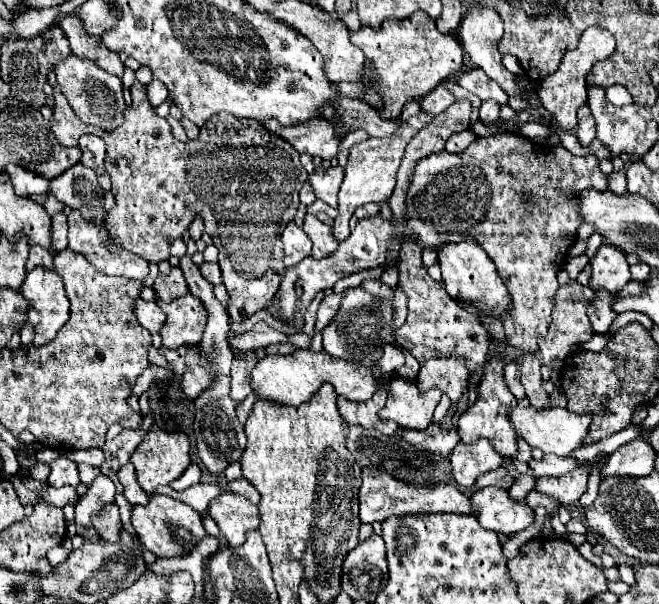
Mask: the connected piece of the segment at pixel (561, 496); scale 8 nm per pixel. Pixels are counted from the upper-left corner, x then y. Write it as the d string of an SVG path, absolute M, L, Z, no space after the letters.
M575 469L575 473L567 473L561 477L543 477L543 479L537 479L535 491L569 507L575 501L579 501L579 497L587 489L587 477L589 473L583 469Z

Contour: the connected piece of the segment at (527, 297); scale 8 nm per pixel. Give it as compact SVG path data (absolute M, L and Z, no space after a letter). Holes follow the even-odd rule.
M499 133L495 137L475 139L459 155L441 151L423 157L415 165L415 171L411 173L411 187L407 191L407 211L403 219L405 233L401 239L411 239L421 249L435 251L447 243L459 243L465 239L479 243L495 263L497 273L513 299L513 311L505 315L505 319L513 323L513 331L505 331L507 343L525 353L537 353L539 339L543 339L547 325L551 325L551 311L555 307L555 293L559 287L557 273L563 269L565 257L577 237L575 231L581 225L579 209L571 195L577 195L583 189L607 189L605 175L599 171L597 157L593 155L575 157L563 147L545 147L515 133ZM523 193L531 193L535 199L539 199L533 213L523 209Z

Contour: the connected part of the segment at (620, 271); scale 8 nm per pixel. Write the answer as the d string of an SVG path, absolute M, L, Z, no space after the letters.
M601 245L597 255L591 261L591 267L593 267L593 273L589 279L591 289L605 289L609 293L615 293L625 283L631 281L627 257L617 247Z

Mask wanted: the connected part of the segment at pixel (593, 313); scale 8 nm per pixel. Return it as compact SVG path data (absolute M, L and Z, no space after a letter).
M597 297L597 301L589 307L589 319L597 333L605 333L615 317L617 315L611 307L611 297Z

